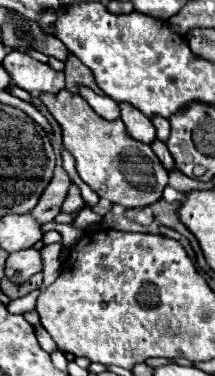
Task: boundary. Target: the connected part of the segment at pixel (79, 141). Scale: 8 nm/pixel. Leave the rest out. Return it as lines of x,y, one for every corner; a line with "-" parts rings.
59,90
57,94
37,94
37,98
59,122
65,150
75,158
81,180
87,182
99,198
107,198
123,208
143,208
161,198
169,172
163,168
149,144
127,134
123,120
103,120
101,116
95,116
95,110
83,98
79,94
71,94
69,90

